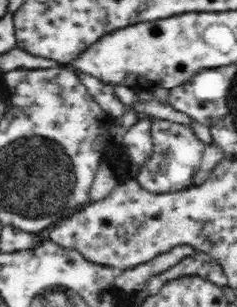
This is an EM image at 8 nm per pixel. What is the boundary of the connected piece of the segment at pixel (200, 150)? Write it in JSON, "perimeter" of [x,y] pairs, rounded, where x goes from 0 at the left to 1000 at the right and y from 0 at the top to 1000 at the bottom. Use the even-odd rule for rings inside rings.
{"perimeter":[[[650,388],[641,397],[646,502],[570,564],[578,593],[650,632],[755,625],[810,606],[810,577],[844,550],[869,472],[827,446],[814,420],[759,401]]]}

